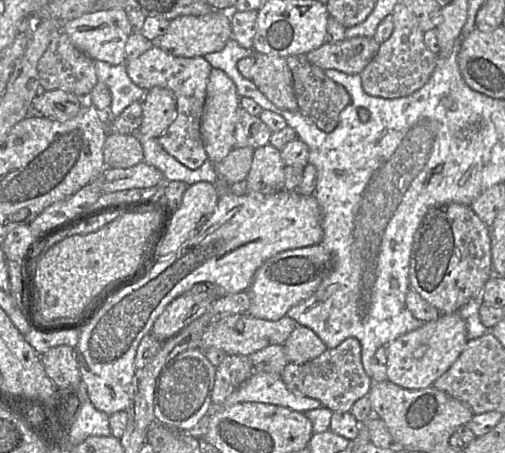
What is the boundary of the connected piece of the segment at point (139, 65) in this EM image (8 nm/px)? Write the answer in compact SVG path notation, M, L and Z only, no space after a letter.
M157 44L139 57L127 59L125 63L129 77L137 86L145 90L161 87L172 91L176 100L177 117L157 140L167 153L184 166L191 170L198 169L208 159L201 135L201 120L212 65L203 56L178 57Z

